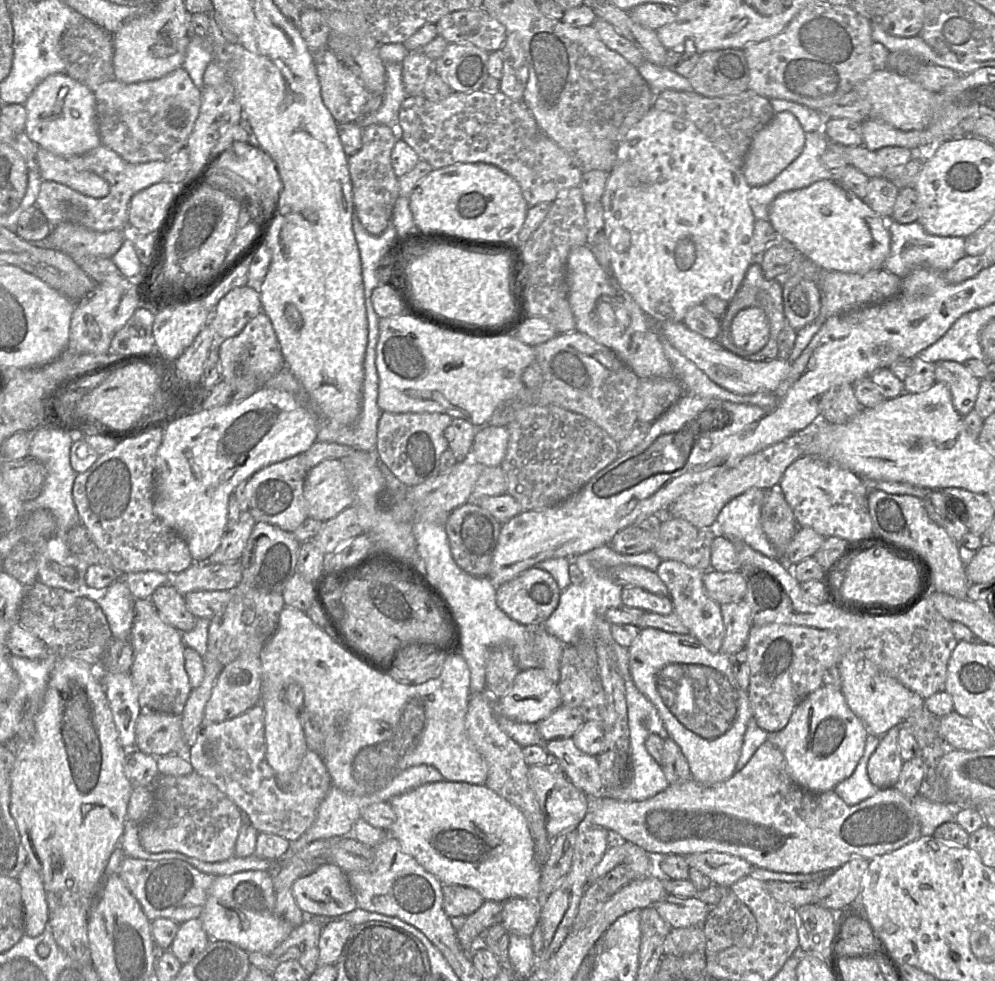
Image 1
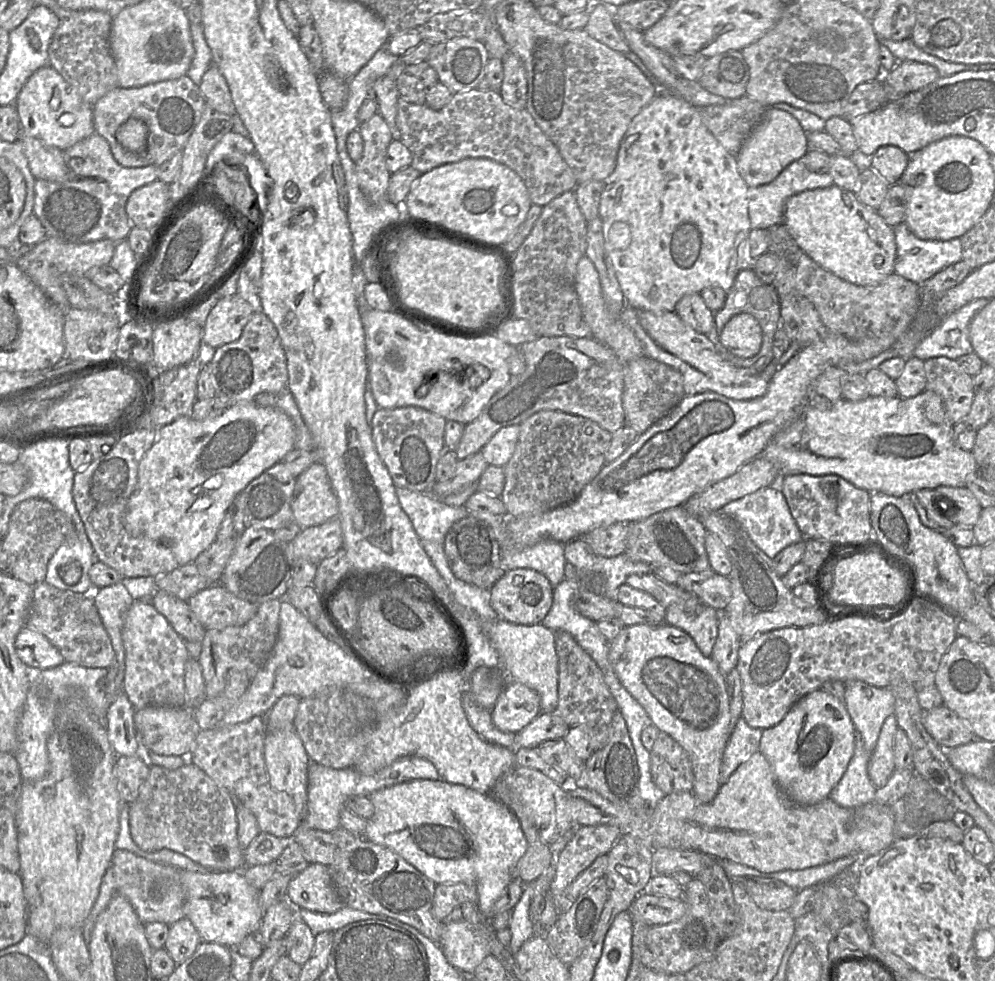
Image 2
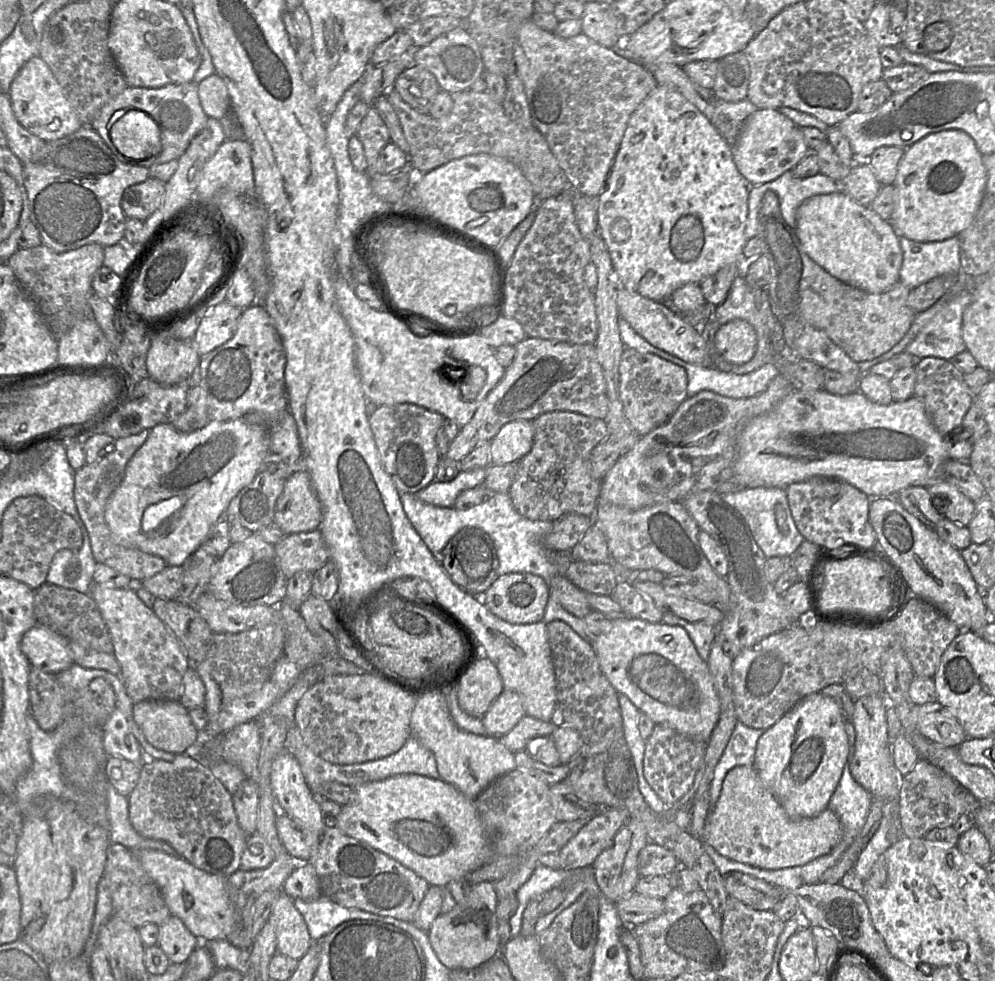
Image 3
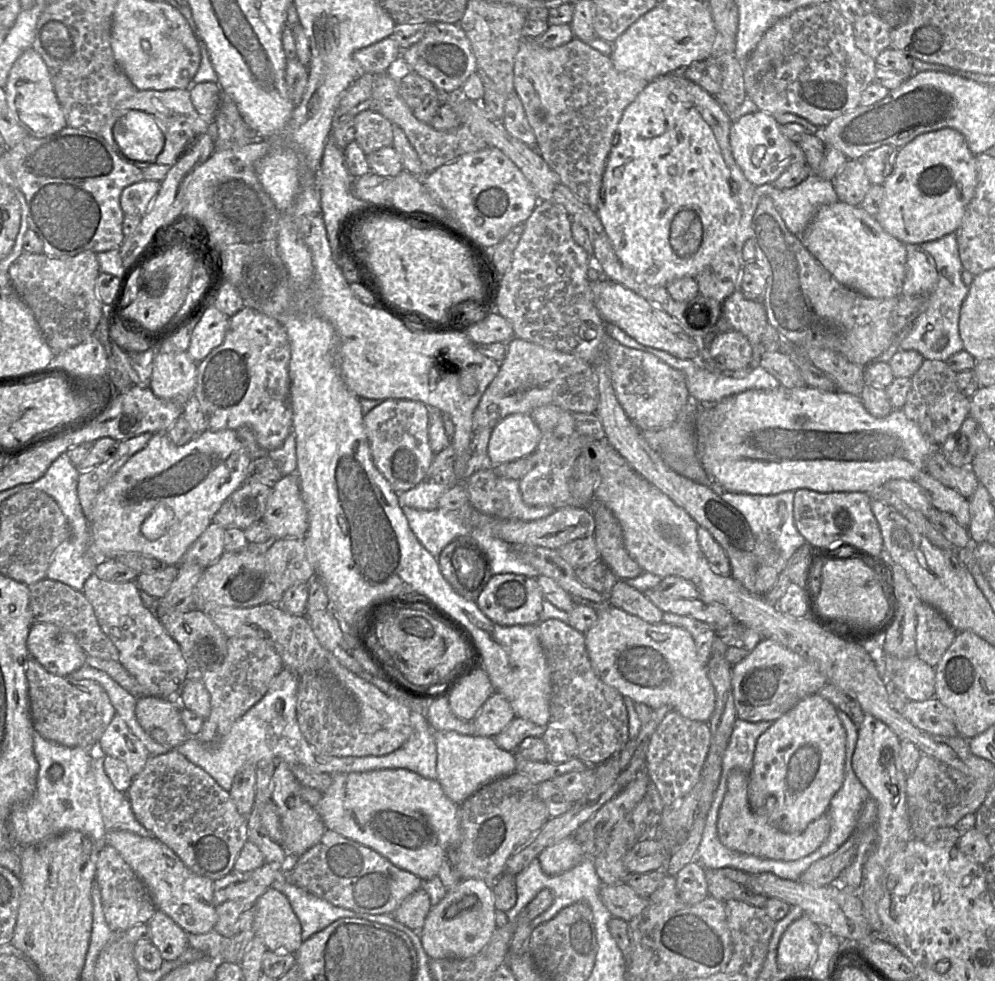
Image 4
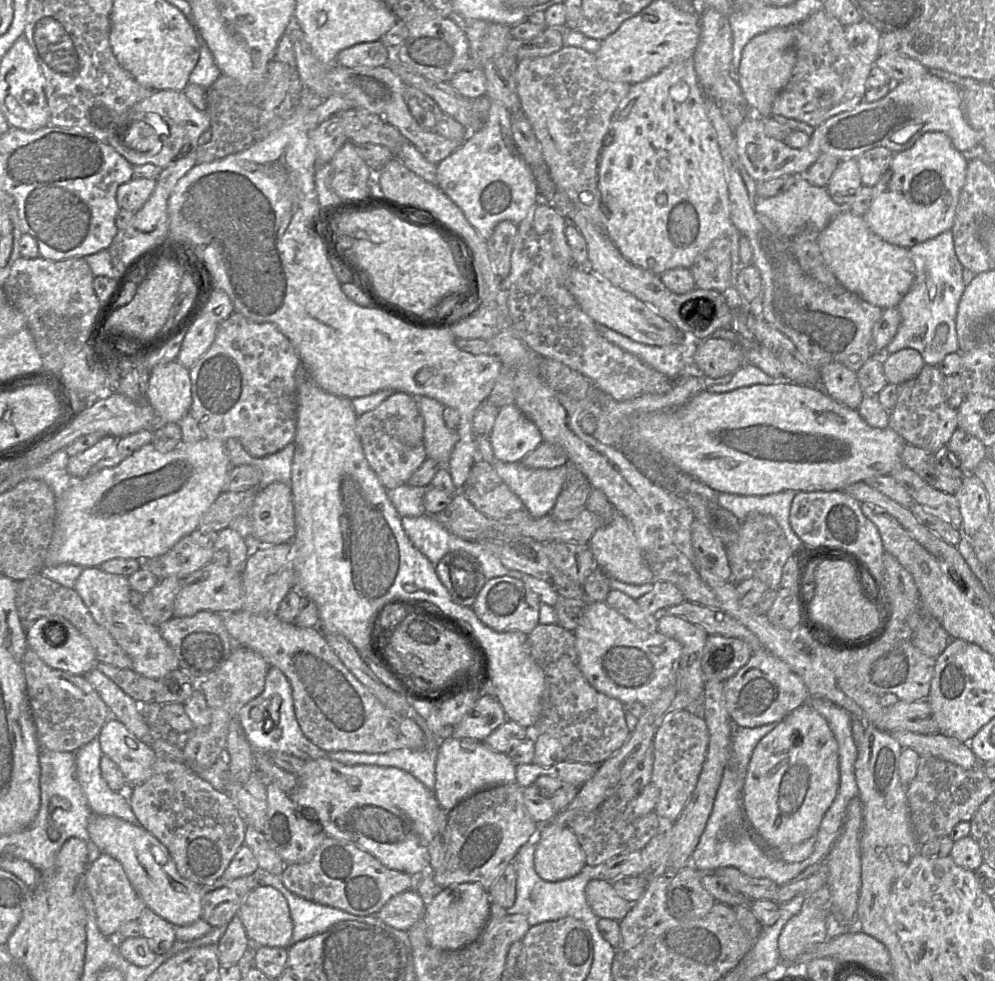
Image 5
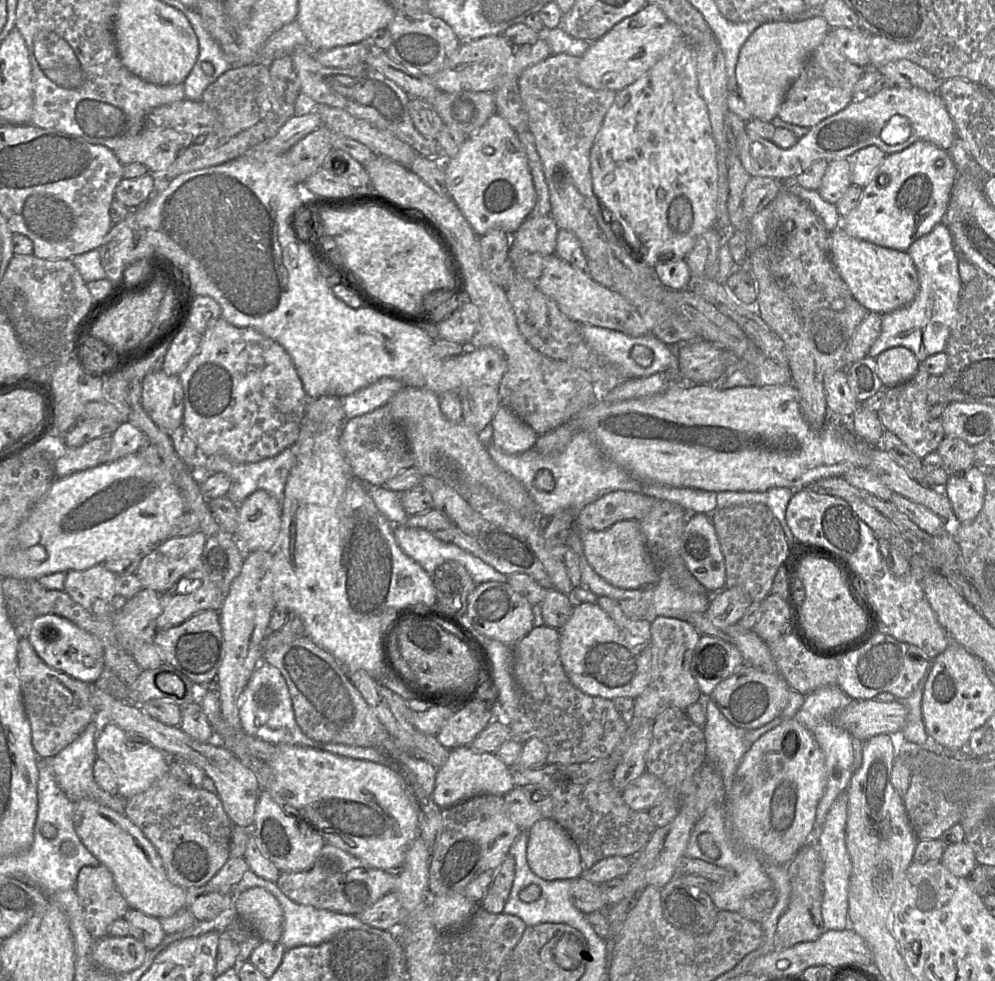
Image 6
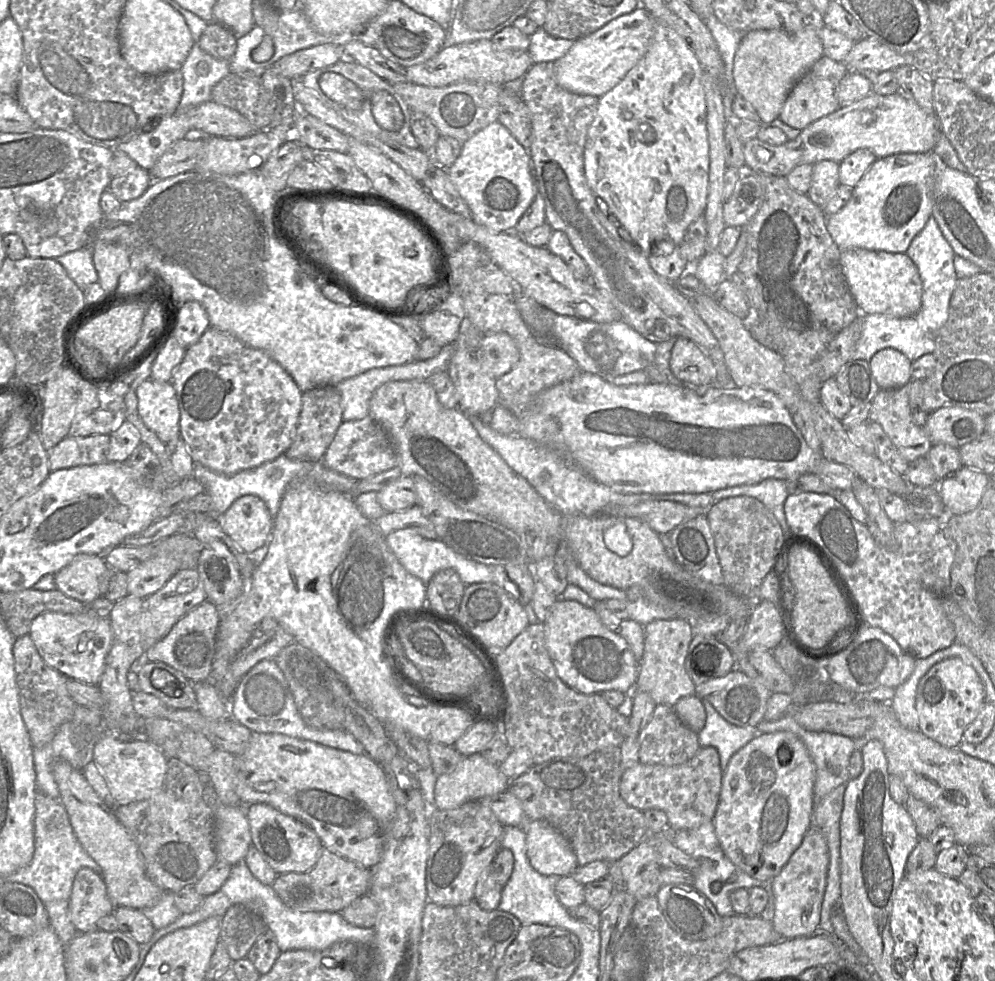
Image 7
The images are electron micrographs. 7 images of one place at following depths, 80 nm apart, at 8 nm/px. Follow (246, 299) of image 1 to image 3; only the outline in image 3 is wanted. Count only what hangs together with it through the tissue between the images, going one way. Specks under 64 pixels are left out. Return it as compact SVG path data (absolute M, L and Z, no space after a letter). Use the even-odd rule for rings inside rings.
M226 301L208 309L192 341L198 354L207 355L229 341L235 334L241 314L240 308Z

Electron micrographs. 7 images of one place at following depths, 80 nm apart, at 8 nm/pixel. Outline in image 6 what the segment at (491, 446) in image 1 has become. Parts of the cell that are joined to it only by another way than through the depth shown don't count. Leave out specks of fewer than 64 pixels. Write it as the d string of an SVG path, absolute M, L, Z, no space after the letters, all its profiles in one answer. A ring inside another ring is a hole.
M500 404L493 416L491 444L508 455L521 454L537 442L538 434L507 406Z

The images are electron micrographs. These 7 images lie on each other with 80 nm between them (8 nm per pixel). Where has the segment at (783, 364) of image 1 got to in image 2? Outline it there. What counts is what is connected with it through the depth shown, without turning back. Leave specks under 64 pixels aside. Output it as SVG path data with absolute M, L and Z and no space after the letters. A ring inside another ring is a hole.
M639 311L638 318L642 328L657 345L723 385L743 385L759 374L726 361L717 350L715 344L706 335L695 331L675 312Z

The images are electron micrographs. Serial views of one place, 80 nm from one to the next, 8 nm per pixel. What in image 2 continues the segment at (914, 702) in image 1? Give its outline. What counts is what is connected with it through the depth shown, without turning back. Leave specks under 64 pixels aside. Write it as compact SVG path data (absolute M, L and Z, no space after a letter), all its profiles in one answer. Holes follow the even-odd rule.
M859 680L848 681L845 683L845 705L865 749L872 754L885 720L894 714L895 697L891 688L875 687Z

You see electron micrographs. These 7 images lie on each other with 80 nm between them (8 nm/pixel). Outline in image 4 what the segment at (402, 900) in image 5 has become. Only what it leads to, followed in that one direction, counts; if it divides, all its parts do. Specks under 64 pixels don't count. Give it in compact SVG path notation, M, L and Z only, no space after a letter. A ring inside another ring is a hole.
M419 889L406 898L403 903L392 914L380 914L380 915L392 915L398 922L407 926L408 928L419 931L425 922L426 916L430 911L432 905L430 898L425 890Z

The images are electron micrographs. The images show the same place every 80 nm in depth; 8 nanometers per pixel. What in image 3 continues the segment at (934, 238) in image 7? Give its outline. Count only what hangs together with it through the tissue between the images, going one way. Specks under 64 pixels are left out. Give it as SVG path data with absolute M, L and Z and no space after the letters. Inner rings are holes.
M899 238L903 262L899 282L910 289L941 275L958 275L961 272L958 238L941 242L921 243ZM963 290L949 299L904 352L918 360L933 357L949 361L955 355L966 351L962 338L962 316L971 303L971 298L972 291Z

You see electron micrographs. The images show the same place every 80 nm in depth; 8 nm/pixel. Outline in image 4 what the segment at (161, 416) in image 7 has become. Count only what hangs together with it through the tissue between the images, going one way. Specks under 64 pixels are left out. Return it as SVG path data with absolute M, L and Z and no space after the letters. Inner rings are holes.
M157 352L153 360L150 388L155 396L183 405L194 394L197 363L187 352Z

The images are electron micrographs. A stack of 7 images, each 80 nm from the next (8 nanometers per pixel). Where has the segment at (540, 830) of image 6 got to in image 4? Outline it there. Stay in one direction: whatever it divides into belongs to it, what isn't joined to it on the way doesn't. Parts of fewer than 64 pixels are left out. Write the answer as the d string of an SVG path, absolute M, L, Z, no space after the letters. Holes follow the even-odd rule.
M572 836L545 848L538 856L542 871L549 876L572 869L584 858L582 846Z

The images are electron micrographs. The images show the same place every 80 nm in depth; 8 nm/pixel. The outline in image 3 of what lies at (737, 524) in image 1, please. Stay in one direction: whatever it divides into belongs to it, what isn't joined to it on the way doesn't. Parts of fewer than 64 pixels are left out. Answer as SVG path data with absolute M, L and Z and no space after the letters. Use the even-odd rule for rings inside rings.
M742 489L735 493L725 494L722 498L726 503L738 510L744 517L757 545L767 559L774 557L791 557L798 547L805 541L793 520L785 489ZM778 503L783 506L786 515L786 525L782 527L778 526L775 518L775 505Z

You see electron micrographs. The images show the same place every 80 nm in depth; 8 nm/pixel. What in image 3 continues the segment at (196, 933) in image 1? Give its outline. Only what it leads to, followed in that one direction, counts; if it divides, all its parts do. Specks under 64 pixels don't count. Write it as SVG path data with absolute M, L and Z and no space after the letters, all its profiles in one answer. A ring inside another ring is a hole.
M176 916L159 925L157 945L163 950L171 963L182 963L202 942Z

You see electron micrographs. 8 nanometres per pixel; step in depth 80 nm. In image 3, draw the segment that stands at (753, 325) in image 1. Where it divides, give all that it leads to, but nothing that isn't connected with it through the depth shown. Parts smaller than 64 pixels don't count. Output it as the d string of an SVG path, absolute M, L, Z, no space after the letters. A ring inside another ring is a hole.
M735 319L719 328L714 345L717 353L727 362L742 365L755 355L756 331L747 321Z

